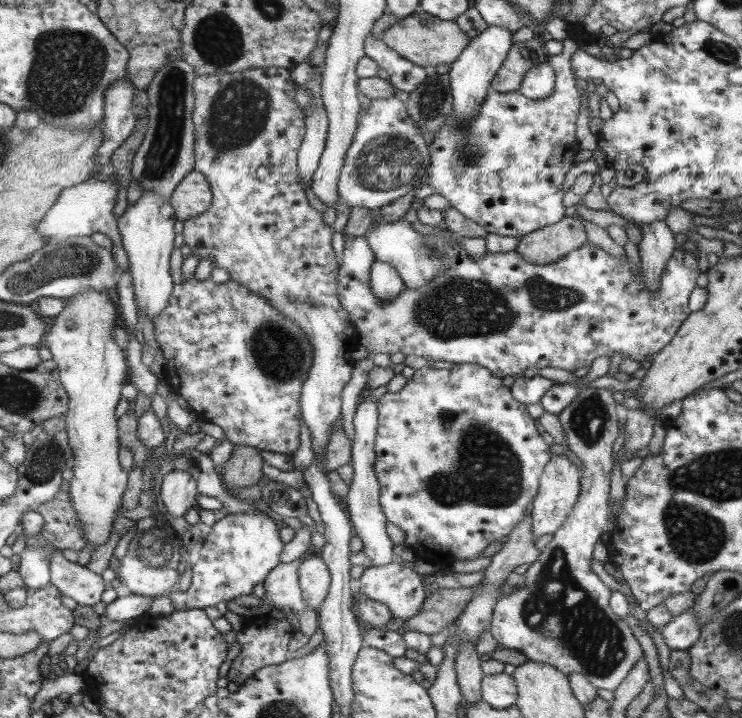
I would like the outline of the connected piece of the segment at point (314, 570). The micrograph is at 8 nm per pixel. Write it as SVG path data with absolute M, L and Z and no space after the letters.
M312 550L301 559L298 578L305 605L317 614L319 606L325 602L330 586L327 564Z

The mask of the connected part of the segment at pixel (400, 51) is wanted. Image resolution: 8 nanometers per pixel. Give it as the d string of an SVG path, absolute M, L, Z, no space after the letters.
M419 9L410 16L392 23L382 36L386 46L394 50L401 58L408 59L409 62L416 63L417 66L424 67L426 70L428 67L436 67L439 64L447 64L447 66L453 64L470 40L454 20L446 21Z

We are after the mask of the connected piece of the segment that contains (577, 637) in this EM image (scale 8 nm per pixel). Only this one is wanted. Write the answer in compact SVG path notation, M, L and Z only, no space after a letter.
M585 387L556 414L566 448L573 452L583 465L580 472L580 496L577 497L572 512L565 517L563 524L552 534L551 540L544 546L540 555L522 574L525 587L515 590L509 596L503 596L495 604L489 629L500 648L513 649L525 656L527 661L549 664L566 676L568 672L581 673L596 689L604 688L610 691L615 690L628 676L642 654L638 640L625 620L619 619L609 609L609 590L589 568L593 542L597 542L603 532L609 534L616 528L607 526L607 500L610 500L609 478L613 458L611 446L617 438L617 414L611 394L612 392L605 388Z

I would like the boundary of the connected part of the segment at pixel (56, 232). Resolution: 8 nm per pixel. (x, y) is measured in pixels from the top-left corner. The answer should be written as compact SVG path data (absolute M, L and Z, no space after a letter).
M87 182L81 185L75 185L69 189L65 189L63 194L58 196L56 204L52 206L53 210L45 213L44 220L41 224L41 234L45 234L49 241L65 240L66 238L89 237L93 232L101 232L105 234L111 241L112 260L117 266L117 273L123 273L129 268L128 258L123 251L119 223L117 218L113 216L112 208L116 200L116 194L119 192L119 183L112 182Z

